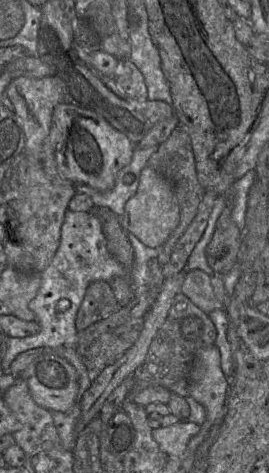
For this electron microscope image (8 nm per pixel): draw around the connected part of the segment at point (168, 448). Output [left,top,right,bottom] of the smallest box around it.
[152,421,200,457]

